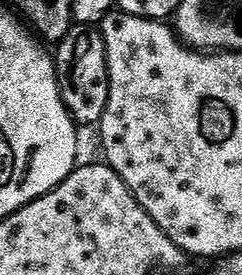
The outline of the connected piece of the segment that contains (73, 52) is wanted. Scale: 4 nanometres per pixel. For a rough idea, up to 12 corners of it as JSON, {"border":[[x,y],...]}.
{"border":[[73,24],[54,60],[60,97],[80,127],[108,102],[103,32]]}

